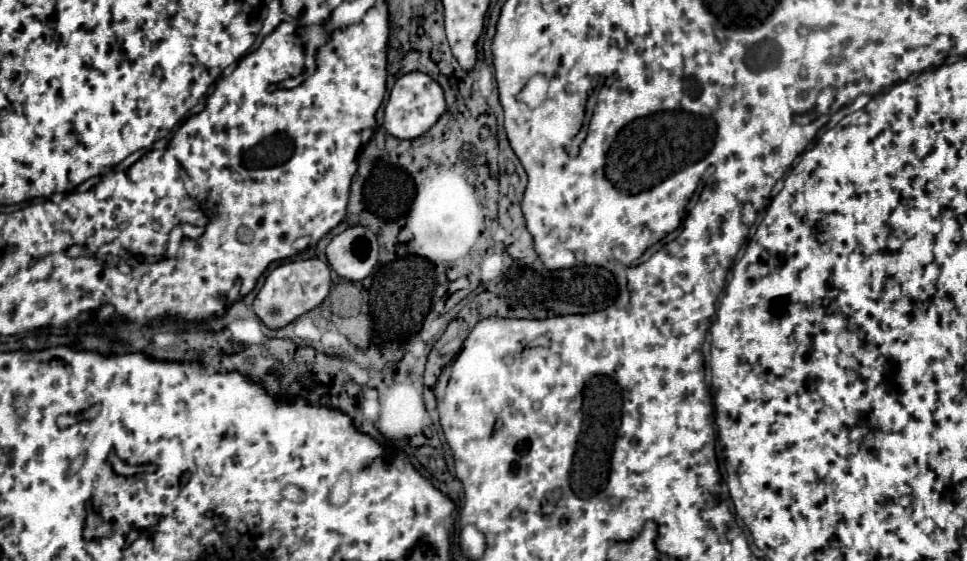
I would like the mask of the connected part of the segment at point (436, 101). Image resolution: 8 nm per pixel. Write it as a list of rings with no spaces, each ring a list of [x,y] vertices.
[[[416,70],[416,72],[400,76],[396,84],[392,86],[388,104],[384,108],[384,128],[394,138],[414,140],[422,136],[424,132],[428,132],[444,114],[444,110],[446,110],[446,100],[444,100],[444,92],[440,84],[432,76]]]

